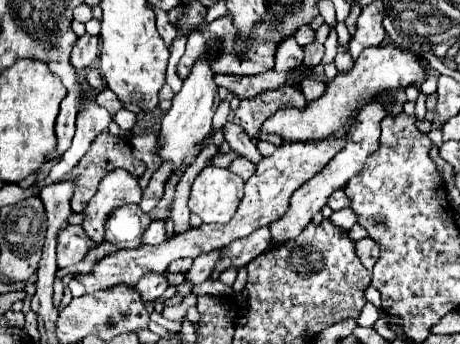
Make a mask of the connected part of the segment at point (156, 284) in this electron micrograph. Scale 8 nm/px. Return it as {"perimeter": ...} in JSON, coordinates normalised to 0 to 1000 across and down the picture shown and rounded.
{"perimeter":[[[354,791],[354,797],[311,797],[311,808],[293,831],[307,849],[311,878],[328,878],[328,872],[354,860],[354,849],[367,831],[363,826],[363,797],[367,791]]]}

